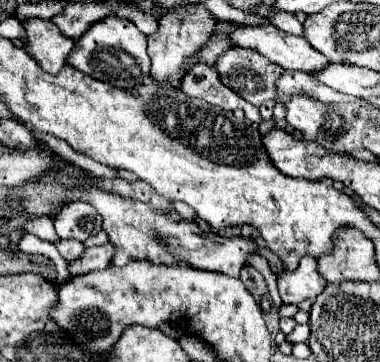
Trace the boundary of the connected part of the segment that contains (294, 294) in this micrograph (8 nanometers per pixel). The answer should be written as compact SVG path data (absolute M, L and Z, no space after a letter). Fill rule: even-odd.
M303 257L297 271L283 271L277 275L277 285L283 303L297 305L305 299L315 299L325 289L327 281L323 281L323 277L317 273L317 259Z

